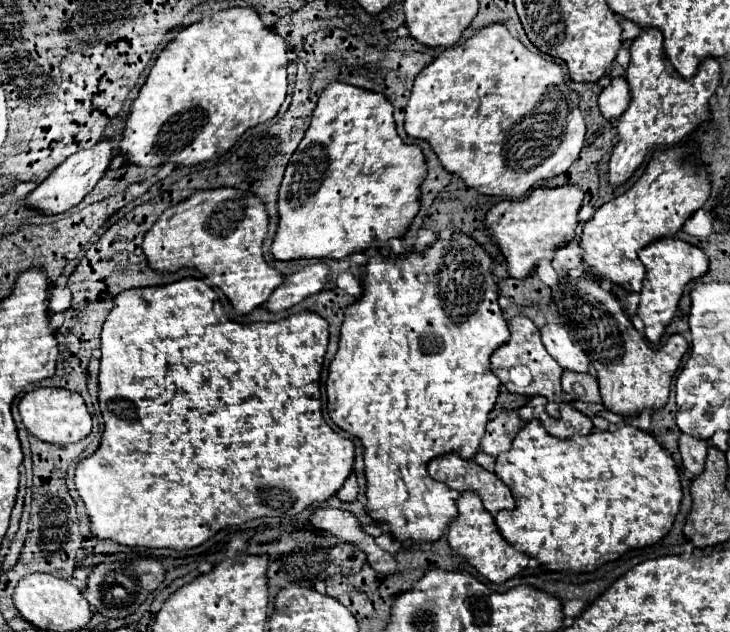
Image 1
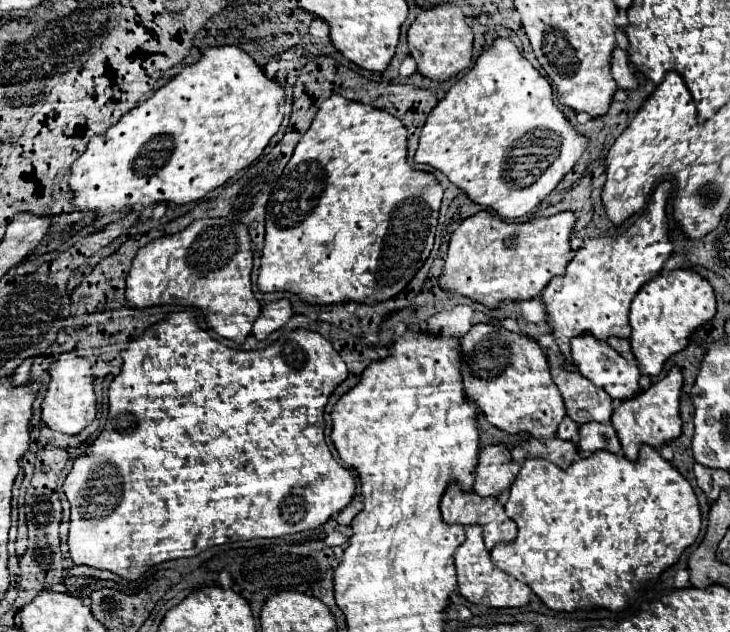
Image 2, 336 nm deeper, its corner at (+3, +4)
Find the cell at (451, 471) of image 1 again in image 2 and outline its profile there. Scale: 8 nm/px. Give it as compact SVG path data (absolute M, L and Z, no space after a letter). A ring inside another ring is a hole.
M458 484L448 486L448 490L442 496L440 510L442 510L442 518L446 524L460 524L460 526L478 524L478 526L482 526L484 546L488 550L492 550L500 542L512 542L516 536L516 524L506 516L504 506L498 502L498 498L482 498L474 492L462 492Z

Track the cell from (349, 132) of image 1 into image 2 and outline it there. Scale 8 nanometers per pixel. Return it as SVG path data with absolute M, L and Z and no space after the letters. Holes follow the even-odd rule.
M338 94L330 96L328 100L322 102L320 110L316 112L310 130L296 144L296 150L290 162L286 164L280 180L276 182L270 194L268 216L266 216L266 240L262 248L262 266L260 266L260 276L258 276L260 292L264 294L266 292L292 292L302 302L312 304L312 306L328 306L328 304L344 304L344 302L376 304L376 302L384 302L384 300L398 296L400 292L406 290L410 280L416 276L416 272L422 268L422 264L430 256L430 250L434 246L434 236L436 236L442 194L444 194L444 188L434 178L434 174L412 170L410 164L406 162L406 128L398 118L394 118L392 114L384 110L346 100Z

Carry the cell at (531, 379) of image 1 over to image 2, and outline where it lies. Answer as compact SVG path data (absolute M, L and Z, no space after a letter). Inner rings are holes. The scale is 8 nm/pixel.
M476 324L460 338L460 352L464 396L478 406L492 426L508 434L526 432L538 440L556 434L566 408L550 376L548 360L534 340L500 326Z

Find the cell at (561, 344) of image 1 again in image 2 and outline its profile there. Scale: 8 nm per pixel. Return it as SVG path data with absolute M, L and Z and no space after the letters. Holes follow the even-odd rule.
M578 336L572 340L572 360L576 370L588 378L590 382L594 382L596 386L604 388L612 398L616 400L626 400L628 396L636 396L641 391L640 384L640 370L638 366L632 366L630 362L626 362L616 350L612 350L606 342L600 342L594 336Z

